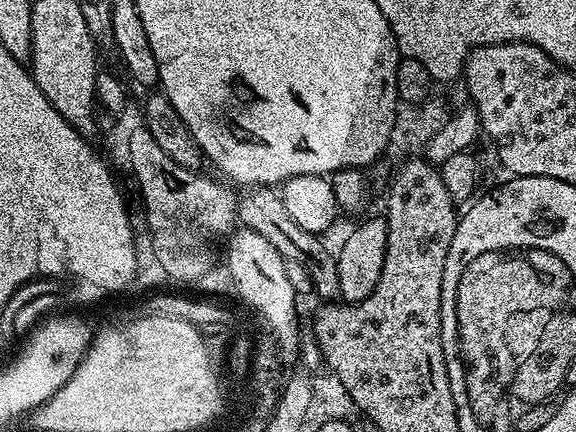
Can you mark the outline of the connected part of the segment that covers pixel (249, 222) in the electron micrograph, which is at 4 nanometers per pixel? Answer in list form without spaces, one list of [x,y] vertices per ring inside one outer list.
[[[259,185],[243,190],[237,196],[238,209],[236,219],[242,227],[252,229],[265,237],[280,253],[286,261],[296,261],[306,270],[305,278],[314,286],[314,291],[319,295],[319,300],[334,301],[341,296],[340,273],[338,272],[338,260],[321,243],[319,236],[308,229],[300,229],[295,219],[288,214],[281,194],[273,186]]]

